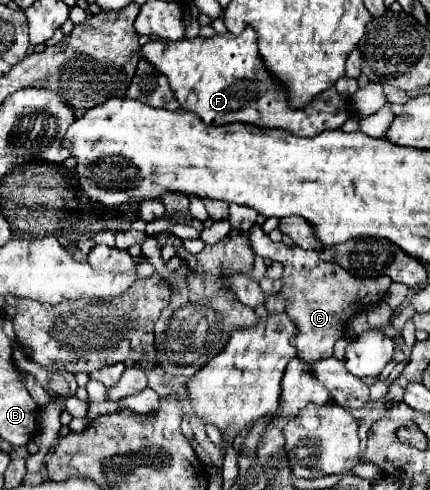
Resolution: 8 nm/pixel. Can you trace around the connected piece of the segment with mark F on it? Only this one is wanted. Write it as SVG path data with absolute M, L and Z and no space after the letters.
M246 28L240 36L224 34L206 40L150 40L142 46L142 58L168 78L180 108L186 112L194 112L208 126L226 126L240 122L266 130L286 130L294 136L312 138L326 130L338 130L350 118L350 102L340 96L334 86L324 94L318 94L306 108L292 110L284 98L284 88L268 70L264 70L256 42L258 38L252 28Z

